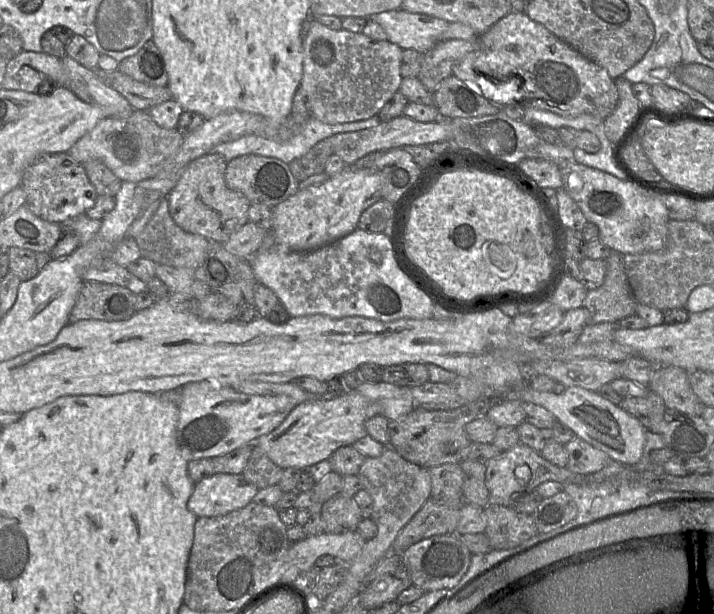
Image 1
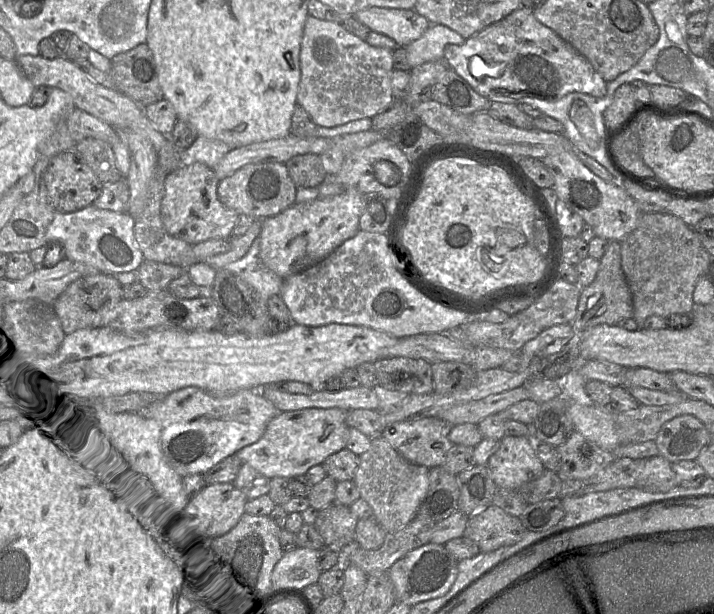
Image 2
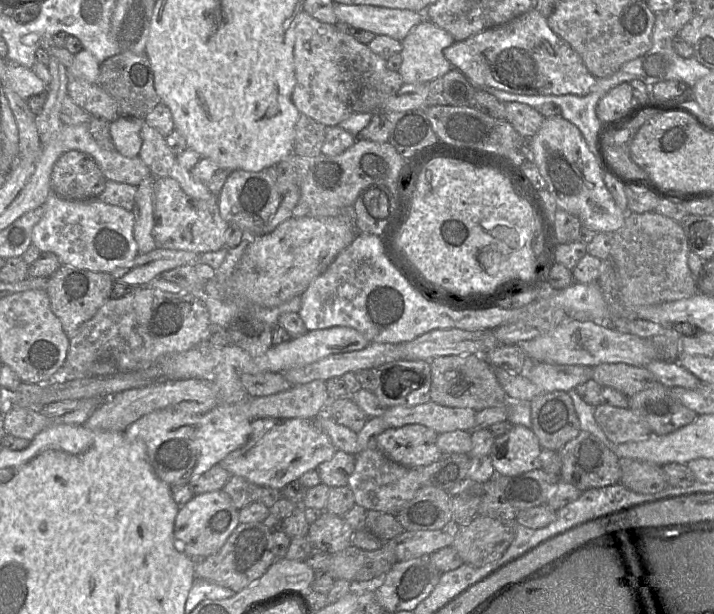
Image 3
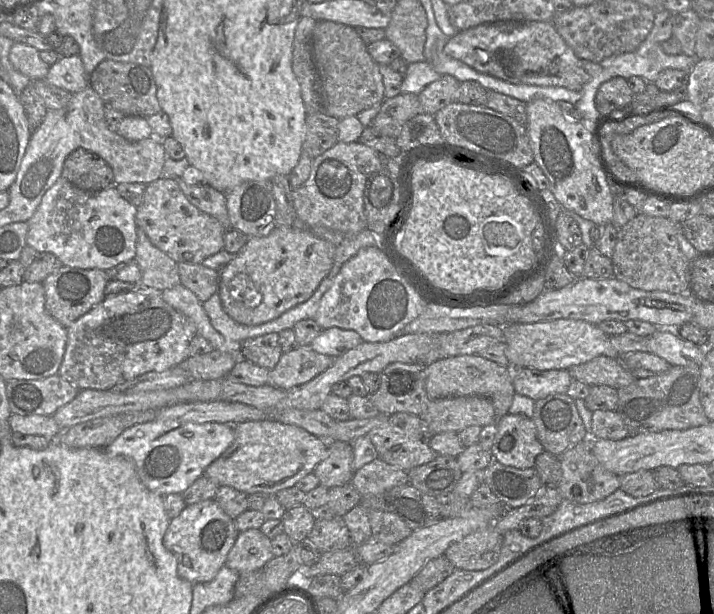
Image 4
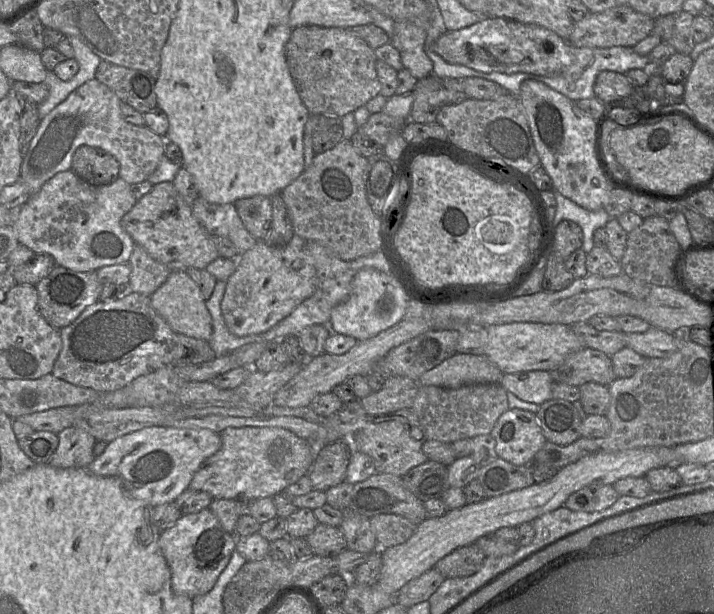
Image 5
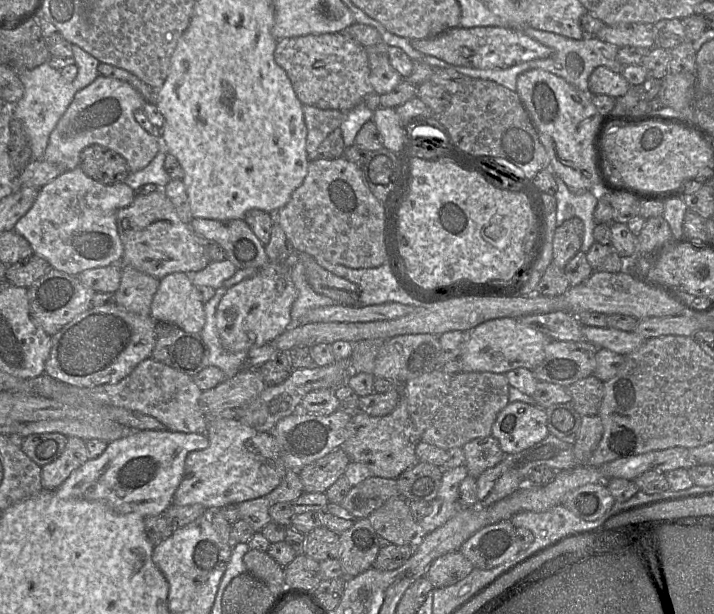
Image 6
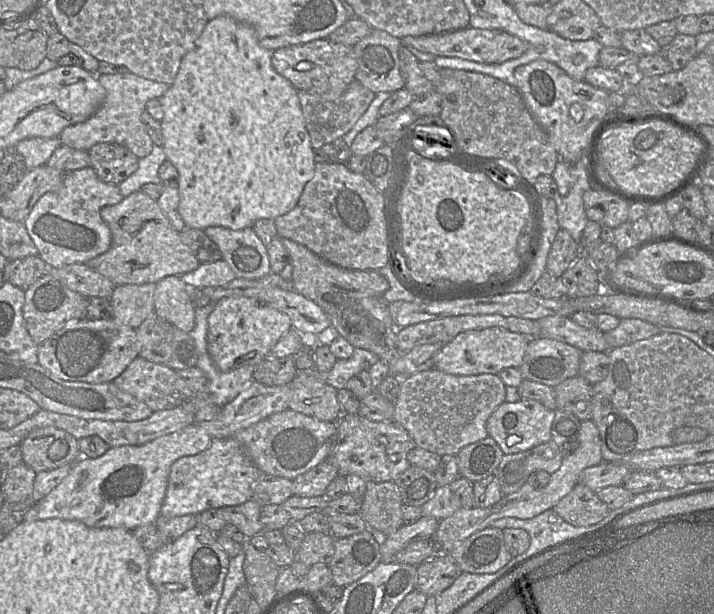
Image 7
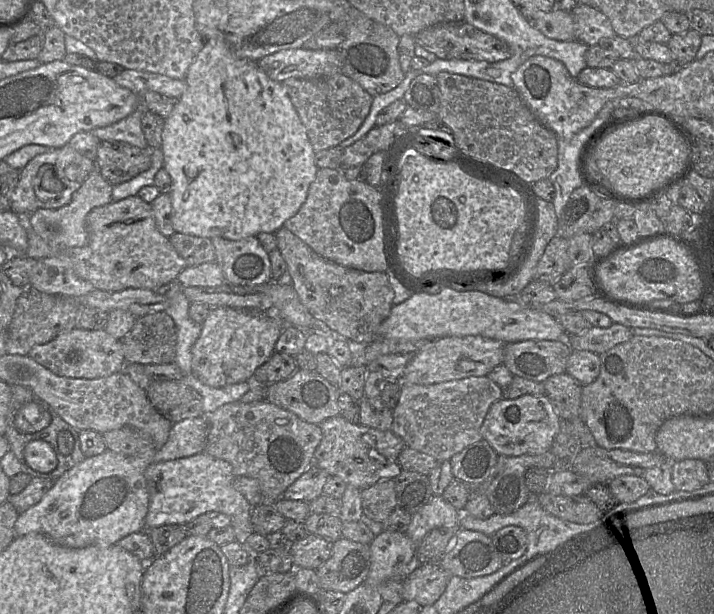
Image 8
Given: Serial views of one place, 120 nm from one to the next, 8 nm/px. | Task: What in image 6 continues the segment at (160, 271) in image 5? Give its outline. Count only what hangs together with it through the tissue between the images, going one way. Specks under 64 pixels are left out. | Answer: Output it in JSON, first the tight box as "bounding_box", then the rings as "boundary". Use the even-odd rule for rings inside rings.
{"bounding_box":[115,265,159,316],"boundary":[[[123,265],[120,286],[115,292],[116,304],[129,312],[150,316],[151,303],[159,284],[159,279]]]}

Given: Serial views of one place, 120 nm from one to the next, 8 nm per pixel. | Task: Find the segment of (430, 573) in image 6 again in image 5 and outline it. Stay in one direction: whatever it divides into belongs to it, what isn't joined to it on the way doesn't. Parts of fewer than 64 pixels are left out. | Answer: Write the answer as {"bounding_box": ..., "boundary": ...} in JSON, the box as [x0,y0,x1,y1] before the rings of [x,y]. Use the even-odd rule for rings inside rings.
{"bounding_box":[434,543,486,578],"boundary":[[[472,543],[459,547],[441,558],[434,566],[445,578],[465,577],[475,574],[482,566],[486,555]]]}

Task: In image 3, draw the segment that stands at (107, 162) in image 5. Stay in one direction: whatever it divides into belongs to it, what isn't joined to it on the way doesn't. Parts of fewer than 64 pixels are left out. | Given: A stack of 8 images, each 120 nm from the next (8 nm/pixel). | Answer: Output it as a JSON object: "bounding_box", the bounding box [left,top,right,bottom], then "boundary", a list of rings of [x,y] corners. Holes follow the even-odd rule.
{"bounding_box":[51,150,107,201],"boundary":[[[77,150],[60,156],[51,173],[51,193],[66,201],[88,201],[98,198],[107,179],[94,159]]]}

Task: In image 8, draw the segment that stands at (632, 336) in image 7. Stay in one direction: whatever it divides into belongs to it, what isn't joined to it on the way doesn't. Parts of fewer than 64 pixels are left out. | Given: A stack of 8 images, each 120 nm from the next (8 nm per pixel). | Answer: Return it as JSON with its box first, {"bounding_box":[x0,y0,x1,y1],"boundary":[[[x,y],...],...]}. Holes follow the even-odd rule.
{"bounding_box":[567,323,632,354],"boundary":[[[612,323],[608,328],[592,327],[585,333],[568,336],[567,342],[572,350],[588,350],[602,354],[614,346],[628,341],[632,336],[631,328]]]}

